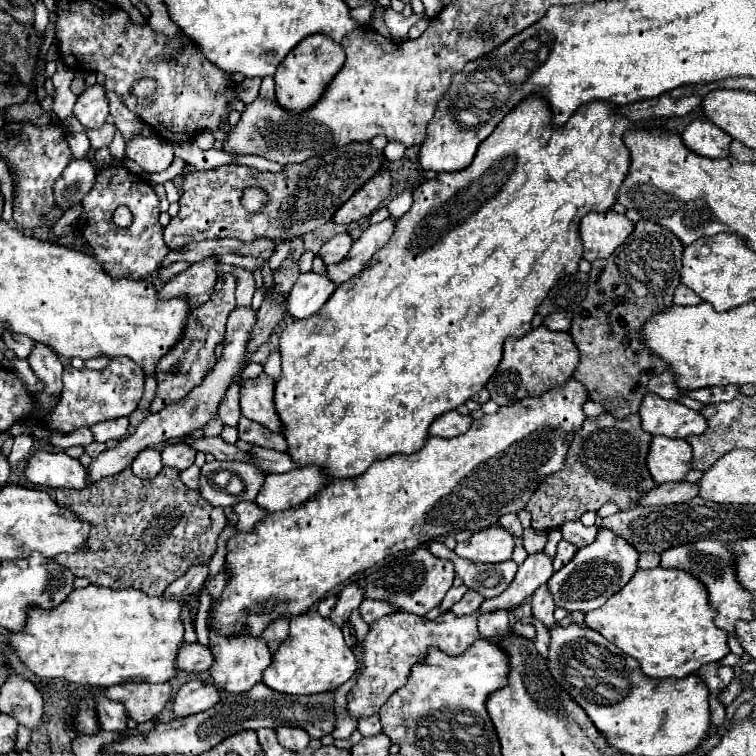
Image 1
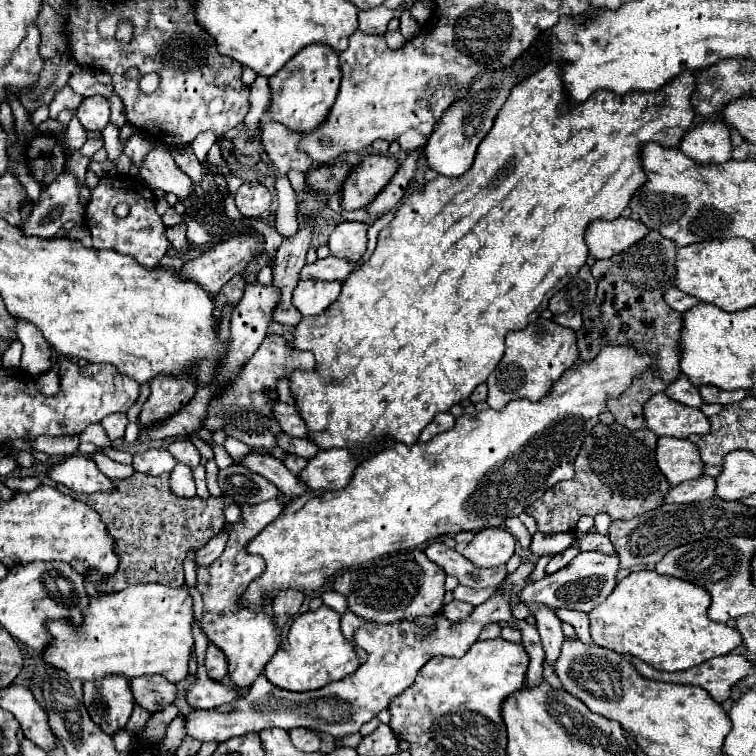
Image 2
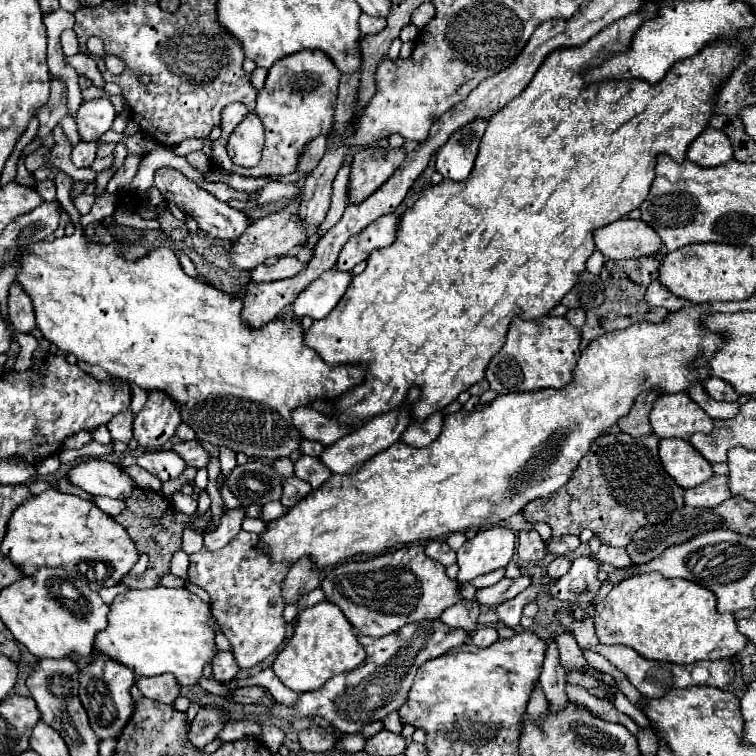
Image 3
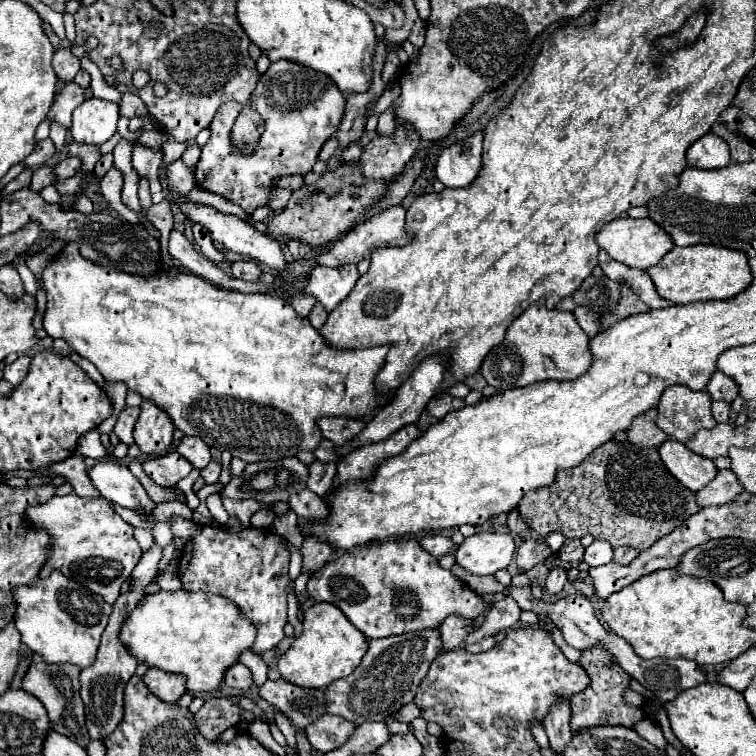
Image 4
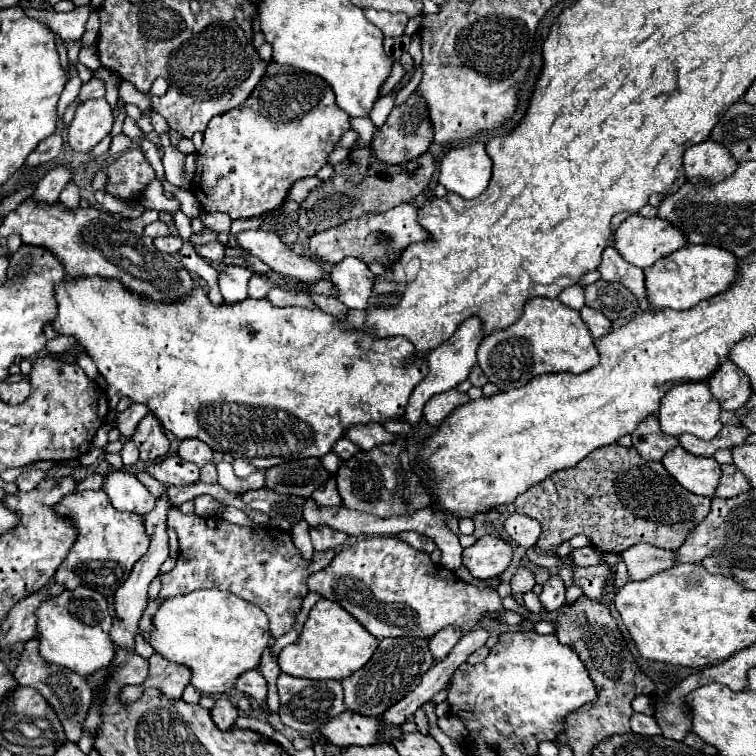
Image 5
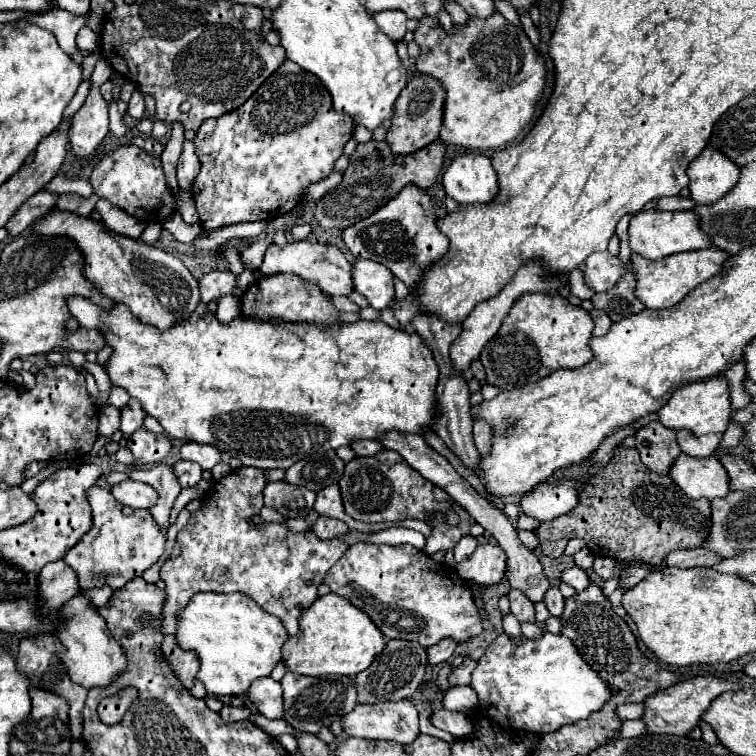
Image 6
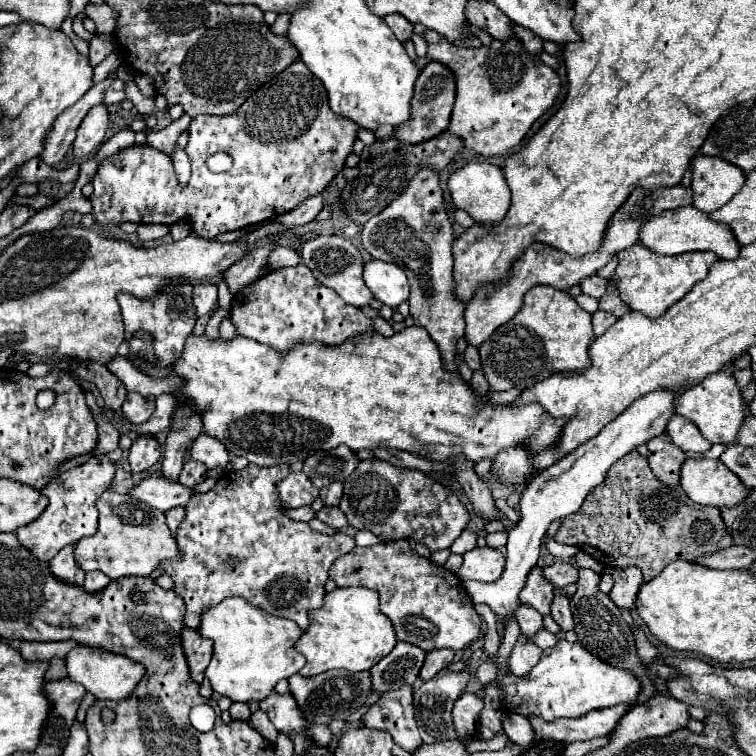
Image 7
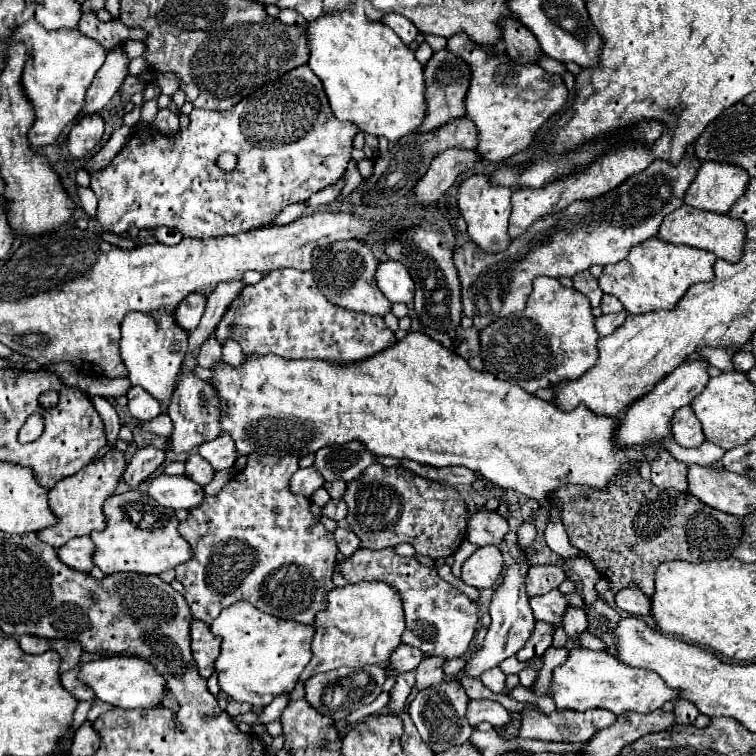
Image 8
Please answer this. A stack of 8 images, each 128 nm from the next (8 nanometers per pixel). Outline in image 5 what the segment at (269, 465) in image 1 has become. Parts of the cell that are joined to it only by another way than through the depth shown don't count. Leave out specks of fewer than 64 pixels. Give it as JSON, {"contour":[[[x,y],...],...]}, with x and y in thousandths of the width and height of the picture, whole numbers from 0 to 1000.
{"contour":[[[444,635],[423,643],[423,648],[418,648],[418,653],[413,653],[413,661],[415,661],[421,669],[450,672],[450,669],[452,669],[452,661],[450,661],[450,653],[447,653],[447,646],[444,646]]]}

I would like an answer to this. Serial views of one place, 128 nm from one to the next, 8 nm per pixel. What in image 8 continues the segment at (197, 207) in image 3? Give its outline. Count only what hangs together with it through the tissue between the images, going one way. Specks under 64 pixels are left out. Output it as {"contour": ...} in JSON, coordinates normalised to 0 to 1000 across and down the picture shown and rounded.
{"contour":[[[450,317],[434,325],[434,331],[418,331],[413,362],[426,384],[426,389],[442,402],[463,413],[489,415],[489,418],[511,418],[516,413],[519,399],[503,386],[497,378],[497,354],[503,344],[492,336],[492,331],[474,317]]]}

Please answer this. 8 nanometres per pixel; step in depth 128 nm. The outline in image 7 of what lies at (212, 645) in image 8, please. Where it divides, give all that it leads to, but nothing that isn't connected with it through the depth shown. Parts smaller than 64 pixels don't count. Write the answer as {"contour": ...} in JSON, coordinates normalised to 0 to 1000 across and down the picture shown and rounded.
{"contour":[[[243,831],[241,833],[241,854],[243,854],[243,865],[249,870],[249,884],[251,884],[251,894],[267,905],[270,899],[270,886],[278,878],[280,870],[280,847],[272,847],[270,841],[265,841],[262,833],[257,831]]]}

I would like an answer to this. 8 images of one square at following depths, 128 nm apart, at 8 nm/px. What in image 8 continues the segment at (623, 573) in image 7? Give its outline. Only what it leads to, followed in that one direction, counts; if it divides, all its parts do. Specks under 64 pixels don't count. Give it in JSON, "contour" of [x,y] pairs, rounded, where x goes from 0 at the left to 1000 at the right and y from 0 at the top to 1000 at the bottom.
{"contour":[[[841,775],[820,780],[820,786],[815,786],[815,802],[839,815],[862,812],[862,796],[847,780],[841,780]]]}

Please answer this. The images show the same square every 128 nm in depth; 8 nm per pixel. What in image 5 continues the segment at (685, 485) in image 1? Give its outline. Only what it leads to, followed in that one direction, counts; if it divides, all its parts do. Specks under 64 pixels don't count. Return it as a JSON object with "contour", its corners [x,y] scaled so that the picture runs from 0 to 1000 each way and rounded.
{"contour":[[[971,614],[955,616],[955,632],[952,632],[947,656],[968,659],[968,656],[976,656],[979,651],[987,651],[989,646],[995,646],[995,640],[989,640],[989,632],[984,632],[984,627]]]}

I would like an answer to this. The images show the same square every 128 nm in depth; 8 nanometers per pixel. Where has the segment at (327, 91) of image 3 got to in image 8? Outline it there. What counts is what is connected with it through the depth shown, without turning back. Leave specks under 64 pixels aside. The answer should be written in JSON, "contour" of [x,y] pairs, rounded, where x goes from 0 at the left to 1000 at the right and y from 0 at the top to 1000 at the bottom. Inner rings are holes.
{"contour":[[[397,87],[392,93],[384,93],[378,95],[376,101],[370,101],[368,106],[360,108],[357,119],[349,122],[347,116],[347,124],[331,124],[325,127],[323,132],[317,132],[310,143],[299,146],[299,148],[283,148],[283,146],[265,146],[265,143],[257,143],[254,151],[251,151],[251,164],[249,169],[243,172],[235,172],[230,180],[220,180],[214,177],[212,172],[206,172],[204,164],[180,164],[177,167],[177,175],[175,175],[175,183],[167,188],[167,193],[151,206],[151,212],[130,225],[130,228],[119,228],[119,249],[124,251],[127,262],[130,262],[130,280],[127,280],[127,291],[148,310],[164,310],[169,307],[175,299],[190,304],[190,302],[206,302],[206,299],[225,299],[225,302],[233,302],[241,312],[249,312],[249,315],[280,315],[280,312],[296,312],[296,310],[317,310],[317,307],[328,307],[331,302],[341,302],[347,296],[354,296],[360,294],[370,280],[373,275],[378,275],[381,270],[389,270],[389,267],[399,267],[405,262],[410,262],[413,257],[418,257],[421,251],[442,243],[447,235],[455,233],[458,228],[458,217],[463,212],[463,201],[466,201],[466,183],[468,177],[474,175],[474,167],[466,164],[466,161],[450,161],[442,156],[439,146],[437,146],[437,138],[434,138],[434,130],[431,130],[431,122],[426,116],[426,108],[423,103],[410,93],[410,87]],[[294,201],[310,201],[312,209],[315,209],[315,217],[307,228],[296,228],[288,222],[286,212]]]}

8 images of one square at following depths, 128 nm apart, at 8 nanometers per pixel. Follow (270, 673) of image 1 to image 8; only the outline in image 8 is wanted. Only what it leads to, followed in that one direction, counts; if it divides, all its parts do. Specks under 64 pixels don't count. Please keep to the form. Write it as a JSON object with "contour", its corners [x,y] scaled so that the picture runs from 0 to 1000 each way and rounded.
{"contour":[[[489,767],[476,772],[458,772],[442,778],[434,786],[434,804],[418,812],[418,841],[413,847],[413,873],[394,897],[392,910],[384,915],[381,929],[402,923],[402,902],[421,889],[437,889],[450,881],[484,881],[484,878],[513,878],[519,862],[529,854],[537,833],[534,804],[524,778],[511,770]]]}

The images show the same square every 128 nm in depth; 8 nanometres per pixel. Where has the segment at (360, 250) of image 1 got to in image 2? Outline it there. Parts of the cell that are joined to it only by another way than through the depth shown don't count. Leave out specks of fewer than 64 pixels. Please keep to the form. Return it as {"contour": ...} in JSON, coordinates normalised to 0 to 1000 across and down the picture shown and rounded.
{"contour":[[[434,339],[429,344],[418,344],[415,349],[405,349],[399,354],[397,370],[407,370],[407,368],[421,368],[421,370],[455,370],[466,357],[471,354],[471,349],[455,347],[444,339]]]}

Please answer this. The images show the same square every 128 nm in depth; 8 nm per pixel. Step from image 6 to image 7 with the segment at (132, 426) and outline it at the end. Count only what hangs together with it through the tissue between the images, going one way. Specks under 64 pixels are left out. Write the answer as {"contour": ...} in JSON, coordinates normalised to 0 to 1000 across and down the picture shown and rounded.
{"contour":[[[169,519],[167,532],[161,534],[161,545],[177,558],[177,561],[190,561],[198,556],[201,545],[204,545],[204,534],[198,529],[193,529],[190,524],[180,521],[180,519]]]}

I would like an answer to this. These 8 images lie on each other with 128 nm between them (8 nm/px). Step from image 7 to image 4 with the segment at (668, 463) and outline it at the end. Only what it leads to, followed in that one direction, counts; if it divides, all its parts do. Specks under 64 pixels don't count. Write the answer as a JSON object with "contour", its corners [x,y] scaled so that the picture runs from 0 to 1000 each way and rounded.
{"contour":[[[857,542],[854,548],[841,550],[836,563],[828,569],[831,585],[847,593],[870,593],[876,585],[881,585],[886,577],[868,563],[868,550],[868,542]]]}

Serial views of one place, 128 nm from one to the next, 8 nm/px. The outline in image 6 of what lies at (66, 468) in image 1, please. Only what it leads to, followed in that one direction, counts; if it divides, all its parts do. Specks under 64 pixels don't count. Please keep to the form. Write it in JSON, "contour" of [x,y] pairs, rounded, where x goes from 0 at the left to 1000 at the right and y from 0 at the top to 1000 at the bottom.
{"contour":[[[177,635],[153,640],[148,646],[148,653],[153,661],[159,661],[164,669],[172,669],[172,672],[198,675],[209,661],[209,651],[204,648],[204,643],[190,640],[190,638],[177,638]]]}

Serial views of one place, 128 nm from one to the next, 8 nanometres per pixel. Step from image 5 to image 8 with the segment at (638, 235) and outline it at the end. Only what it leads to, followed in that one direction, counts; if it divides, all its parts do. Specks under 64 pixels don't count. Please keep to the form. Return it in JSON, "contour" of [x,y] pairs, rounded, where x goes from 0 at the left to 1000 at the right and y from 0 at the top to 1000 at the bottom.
{"contour":[[[899,272],[884,288],[878,288],[870,312],[886,323],[910,323],[918,328],[929,328],[937,333],[944,333],[950,341],[960,347],[976,347],[981,336],[981,325],[987,317],[987,299],[976,288],[968,288],[963,283],[947,283],[947,280],[926,280],[915,272]]]}

